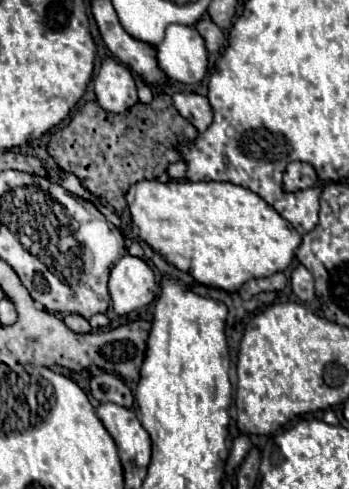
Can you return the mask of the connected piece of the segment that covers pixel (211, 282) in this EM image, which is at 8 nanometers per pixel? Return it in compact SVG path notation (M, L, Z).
M143 180L131 186L127 192L127 204L133 226L139 228L141 240L145 240L153 250L161 252L175 268L189 272L197 282L227 292L237 292L255 276L285 272L301 244L301 234L295 232L295 228L291 228L291 224L283 220L275 208L271 208L259 194L231 182L169 180L161 184L157 180Z

